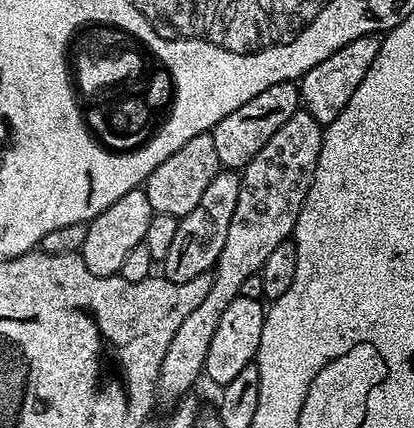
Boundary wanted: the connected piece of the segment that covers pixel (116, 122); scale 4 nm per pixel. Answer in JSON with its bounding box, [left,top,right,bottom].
[64,17,177,156]

